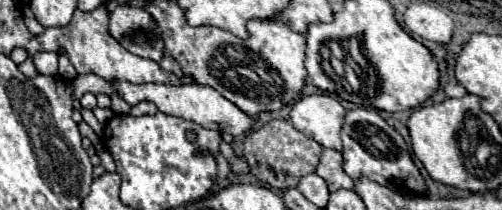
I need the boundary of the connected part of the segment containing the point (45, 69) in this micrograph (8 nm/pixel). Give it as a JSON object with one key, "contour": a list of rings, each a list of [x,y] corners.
{"contour":[[[42,51],[32,55],[34,67],[40,75],[56,75],[58,73],[58,55],[50,53],[50,51]]]}

